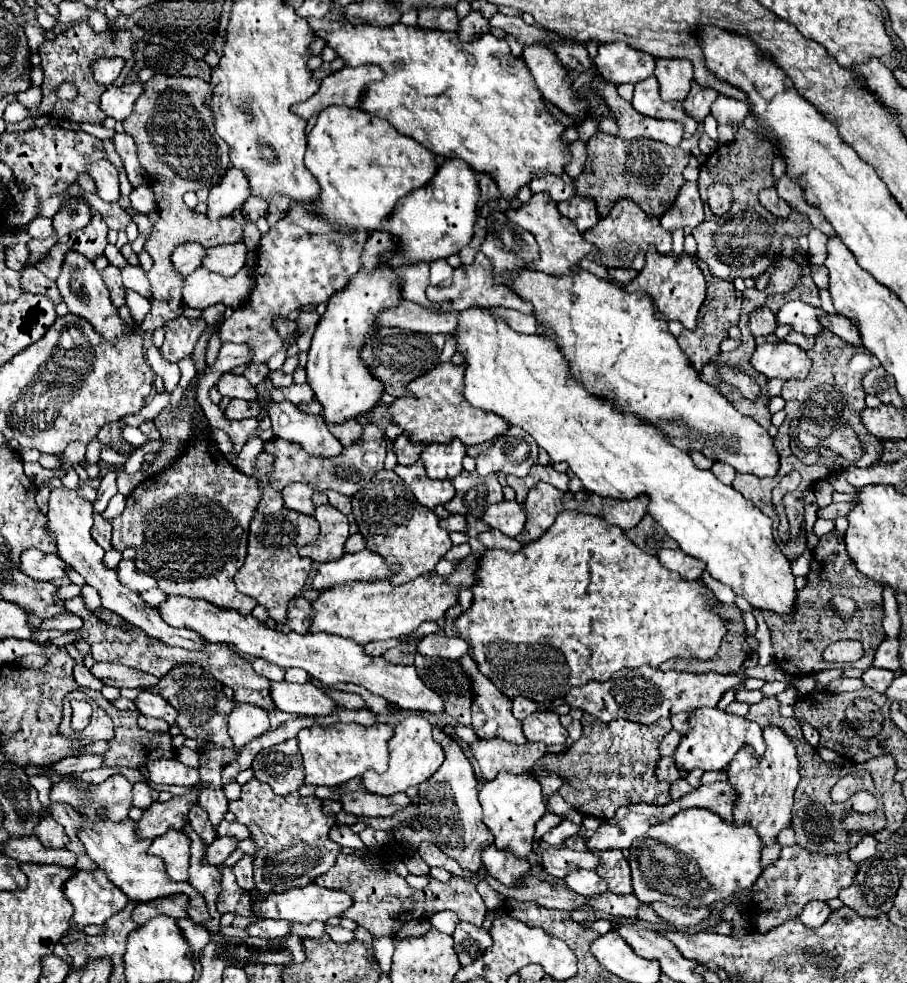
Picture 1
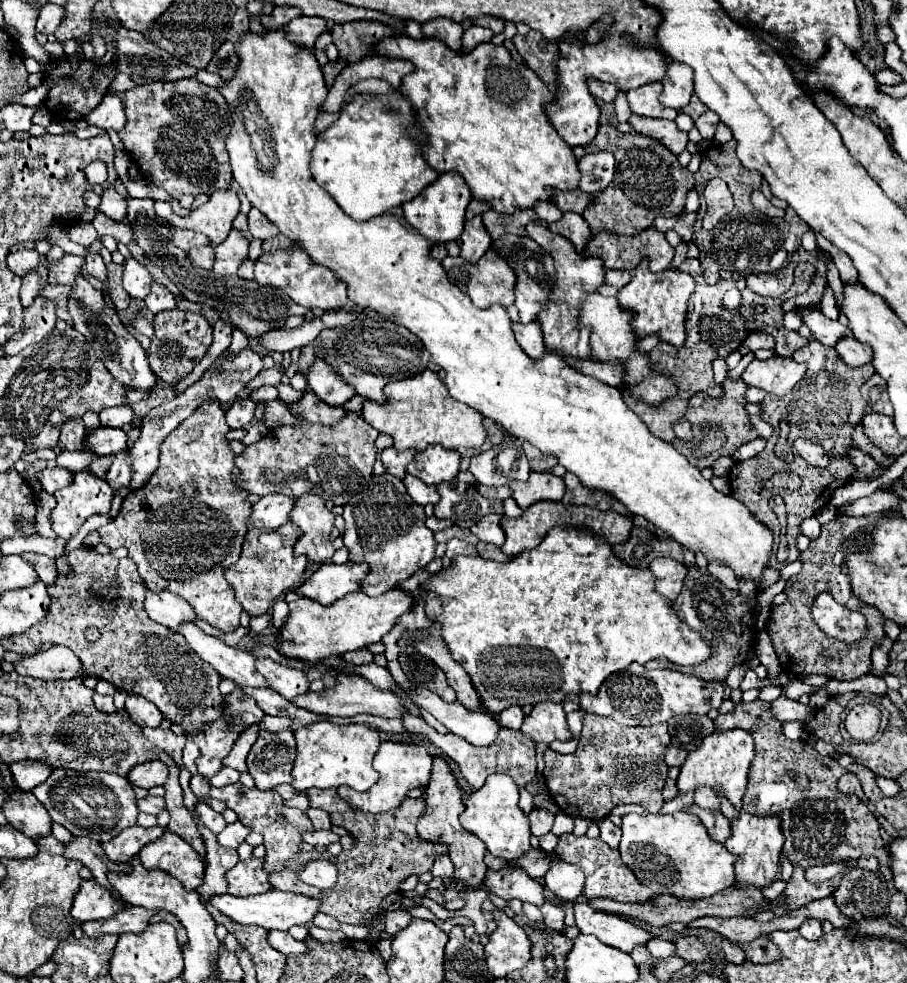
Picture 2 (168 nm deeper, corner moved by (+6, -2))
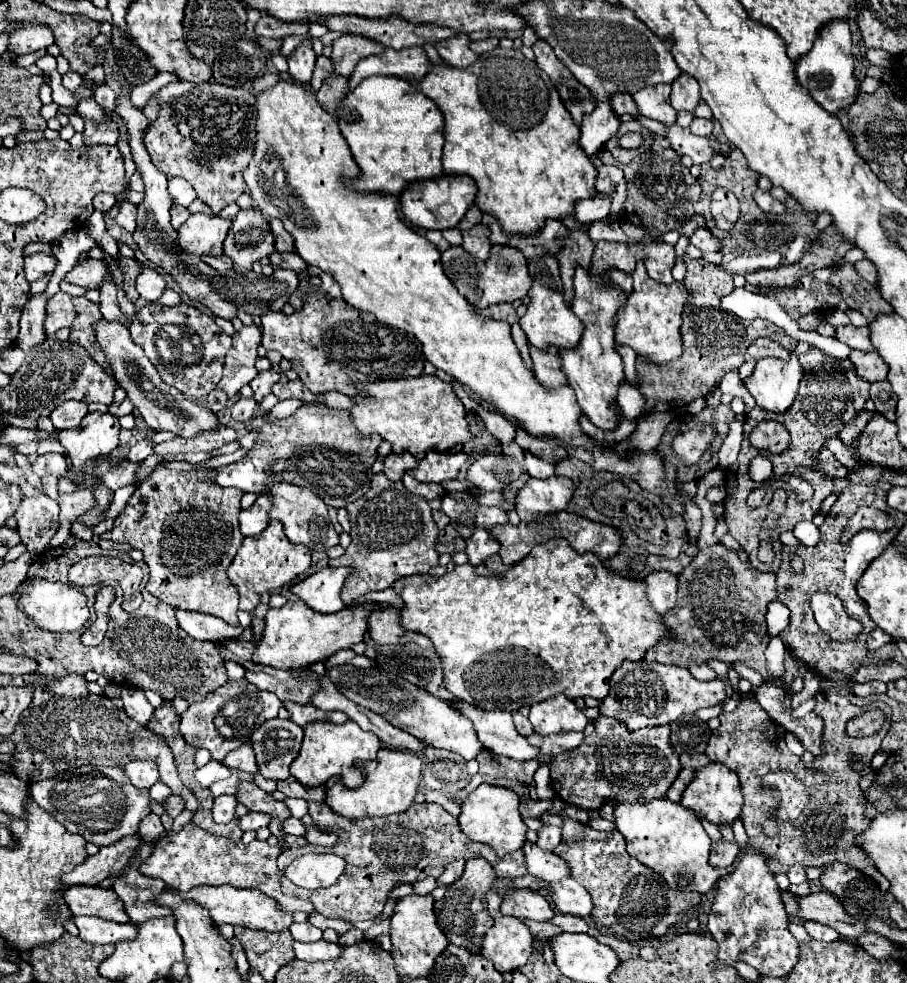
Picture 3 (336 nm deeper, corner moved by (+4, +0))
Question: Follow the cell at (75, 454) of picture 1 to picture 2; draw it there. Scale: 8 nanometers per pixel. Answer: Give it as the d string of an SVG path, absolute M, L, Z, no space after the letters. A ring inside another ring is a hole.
M71 417L71 419L63 421L59 441L65 445L67 451L81 451L83 449L83 437L85 437L85 425L79 417Z

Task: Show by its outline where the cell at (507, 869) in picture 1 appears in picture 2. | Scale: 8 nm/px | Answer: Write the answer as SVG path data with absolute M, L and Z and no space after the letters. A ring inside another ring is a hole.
M503 867L499 871L487 871L485 887L487 891L505 901L519 899L523 903L531 903L537 907L545 903L543 885L537 883L535 879L529 879L525 871L513 871L511 867Z

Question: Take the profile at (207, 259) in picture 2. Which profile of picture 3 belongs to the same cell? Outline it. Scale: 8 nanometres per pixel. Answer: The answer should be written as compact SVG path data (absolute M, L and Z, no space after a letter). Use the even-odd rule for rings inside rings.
M219 255L219 257L201 257L207 265L211 265L217 271L229 271L231 269L231 259L227 255Z

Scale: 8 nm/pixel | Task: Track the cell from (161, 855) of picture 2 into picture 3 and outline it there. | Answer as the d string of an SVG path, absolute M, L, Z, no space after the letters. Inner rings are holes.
M187 823L179 833L161 839L151 857L141 863L139 871L147 877L161 879L167 887L177 891L187 891L199 885L231 885L231 887L251 887L259 889L261 893L277 899L285 911L305 911L315 913L311 901L301 901L297 897L287 897L279 889L279 867L277 857L281 849L269 847L263 841L253 839L249 845L233 843L225 837L215 837L193 823Z

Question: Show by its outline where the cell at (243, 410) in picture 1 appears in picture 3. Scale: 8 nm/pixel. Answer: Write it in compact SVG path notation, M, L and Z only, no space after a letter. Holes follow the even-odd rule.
M239 397L233 405L231 405L231 417L235 421L241 421L241 423L247 423L255 417L255 407L257 407L257 401L255 399L243 399Z

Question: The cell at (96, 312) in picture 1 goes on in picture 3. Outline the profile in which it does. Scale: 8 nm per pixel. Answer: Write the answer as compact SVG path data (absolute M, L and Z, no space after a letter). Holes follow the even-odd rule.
M101 319L95 323L95 337L113 369L113 375L115 375L119 387L123 387L127 391L127 397L133 401L133 405L137 407L137 411L143 415L145 423L151 429L157 429L157 431L165 429L165 431L173 431L175 435L181 435L181 437L193 437L199 431L217 427L217 417L213 413L209 413L203 405L193 403L191 399L183 397L183 393L179 393L175 387L171 387L159 379L157 369L145 357L143 349L131 341L127 325L119 323L119 321Z

